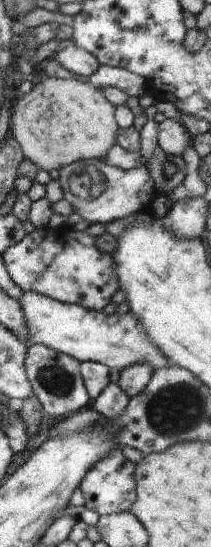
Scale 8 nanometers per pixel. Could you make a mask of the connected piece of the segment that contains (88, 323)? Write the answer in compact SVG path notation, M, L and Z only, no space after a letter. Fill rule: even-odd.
M26 291L18 302L27 320L29 344L43 344L79 360L80 374L91 398L96 398L111 383L109 368L122 372L132 365L144 363L153 369L172 365L150 340L134 313L107 315L101 309L90 310L82 305L63 303L34 291Z

